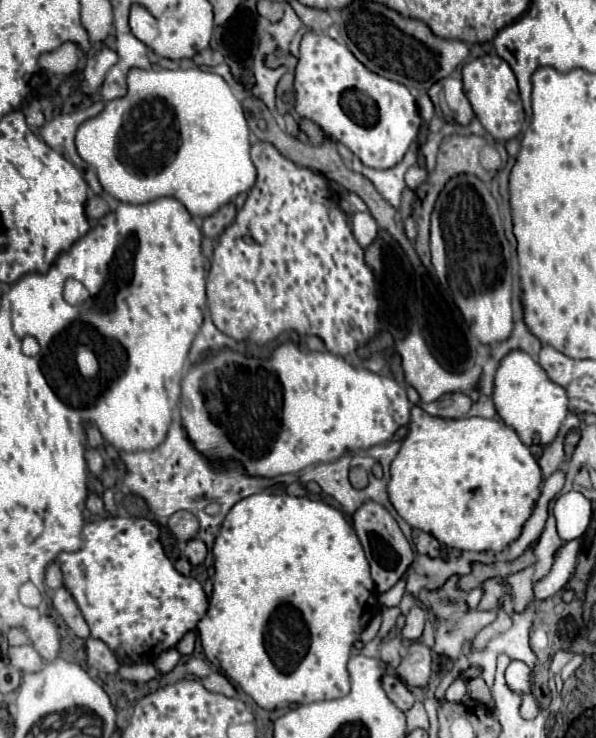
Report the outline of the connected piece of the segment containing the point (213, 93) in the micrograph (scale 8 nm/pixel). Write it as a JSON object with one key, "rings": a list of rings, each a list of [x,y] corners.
{"rings":[[[133,68],[127,74],[129,80],[129,92],[123,98],[115,98],[111,102],[107,102],[107,106],[103,108],[101,114],[97,114],[95,118],[89,118],[87,122],[83,122],[83,126],[79,126],[77,136],[75,136],[75,146],[79,156],[97,172],[99,182],[103,186],[103,190],[107,194],[111,194],[113,198],[121,200],[121,202],[129,202],[129,204],[139,204],[139,202],[153,202],[155,198],[163,198],[163,196],[171,196],[171,198],[179,198],[179,202],[183,202],[183,206],[187,206],[187,210],[191,210],[191,216],[211,216],[213,212],[217,212],[223,204],[231,202],[237,194],[241,192],[249,192],[255,184],[257,178],[257,170],[251,162],[249,156],[249,126],[243,114],[243,106],[241,102],[235,98],[231,86],[213,72],[205,72],[201,68],[179,68],[179,70],[141,70],[141,68]]]}

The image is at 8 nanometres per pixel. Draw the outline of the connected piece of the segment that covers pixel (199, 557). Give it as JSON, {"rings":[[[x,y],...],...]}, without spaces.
{"rings":[[[193,538],[191,542],[187,542],[185,556],[189,558],[189,562],[191,562],[193,566],[201,564],[201,562],[205,560],[205,556],[207,556],[207,546],[205,546],[205,542],[199,540],[199,538]]]}

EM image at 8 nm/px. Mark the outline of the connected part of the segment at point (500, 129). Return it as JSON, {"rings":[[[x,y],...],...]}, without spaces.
{"rings":[[[481,56],[463,66],[463,90],[467,94],[467,100],[471,102],[479,122],[483,128],[493,136],[497,142],[507,142],[521,134],[525,124],[525,114],[519,98],[517,78],[499,56]]]}

